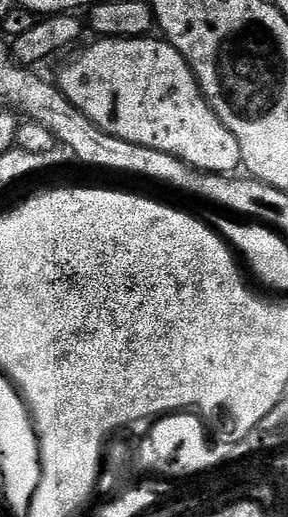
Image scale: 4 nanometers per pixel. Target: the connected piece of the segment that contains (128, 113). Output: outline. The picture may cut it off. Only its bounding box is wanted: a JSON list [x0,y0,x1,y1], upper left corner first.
[56,37,242,175]

